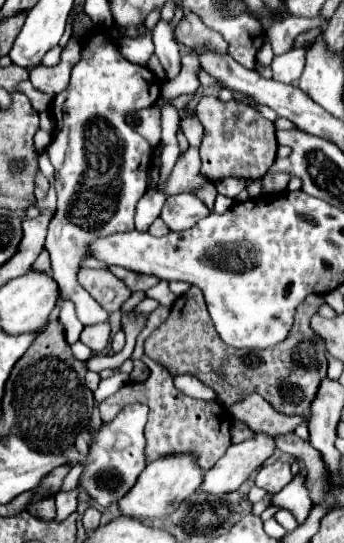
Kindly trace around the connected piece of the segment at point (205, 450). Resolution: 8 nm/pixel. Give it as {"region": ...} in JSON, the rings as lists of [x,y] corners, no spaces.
{"region":[[[160,305],[157,310],[151,312],[151,316],[147,320],[147,326],[137,336],[137,344],[135,344],[135,350],[133,350],[133,356],[131,356],[131,358],[143,360],[149,366],[149,370],[151,370],[149,378],[145,382],[139,382],[139,384],[137,382],[129,382],[117,394],[113,394],[105,402],[101,402],[99,404],[101,420],[103,420],[103,424],[111,422],[119,414],[119,410],[123,410],[125,404],[129,404],[129,402],[145,402],[151,408],[149,422],[147,422],[147,428],[145,428],[145,438],[147,438],[145,458],[147,458],[147,462],[153,462],[153,460],[163,458],[163,456],[173,456],[173,454],[191,454],[197,460],[199,468],[207,470],[231,446],[231,436],[229,436],[231,416],[215,400],[197,400],[197,398],[189,398],[183,392],[179,392],[175,388],[175,382],[173,382],[175,376],[163,364],[159,364],[159,362],[155,362],[155,360],[145,356],[145,352],[143,352],[145,338],[155,328],[159,328],[159,324],[163,324],[167,320],[167,316],[169,316],[169,308],[167,306]]]}

